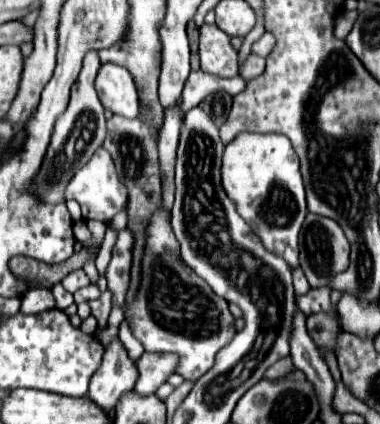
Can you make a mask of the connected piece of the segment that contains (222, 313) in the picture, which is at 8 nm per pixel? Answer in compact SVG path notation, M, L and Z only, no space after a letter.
M160 203L146 227L146 247L142 253L142 281L134 301L122 305L124 319L132 327L134 337L148 353L176 353L176 373L186 381L200 379L212 365L216 353L234 337L234 319L228 303L218 297L204 279L200 279L182 259L180 243L172 235L170 211Z

